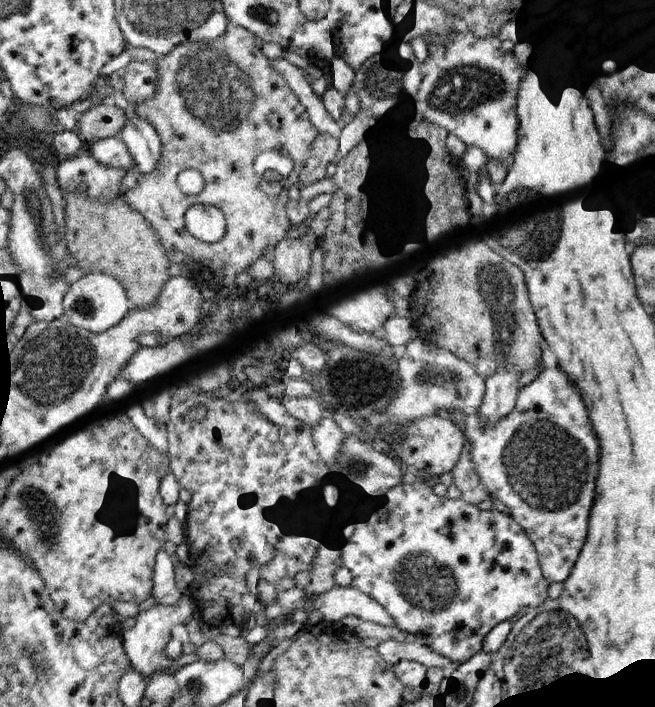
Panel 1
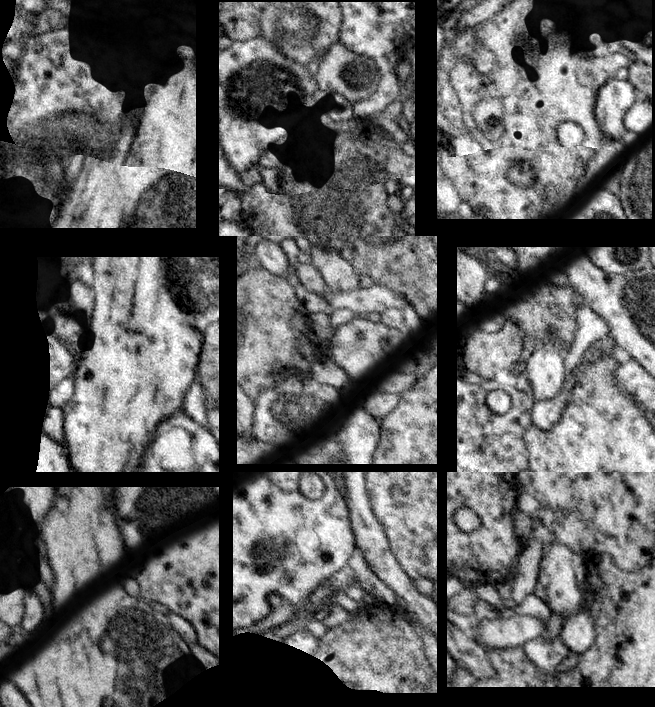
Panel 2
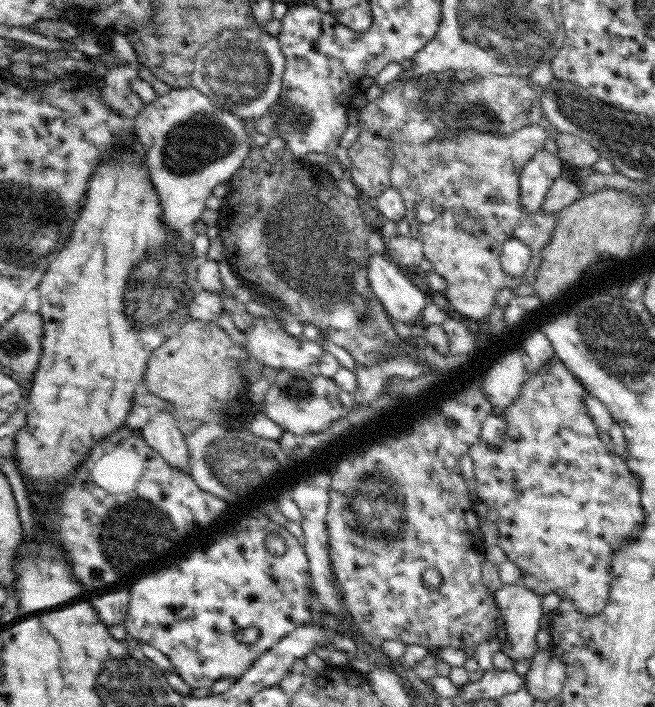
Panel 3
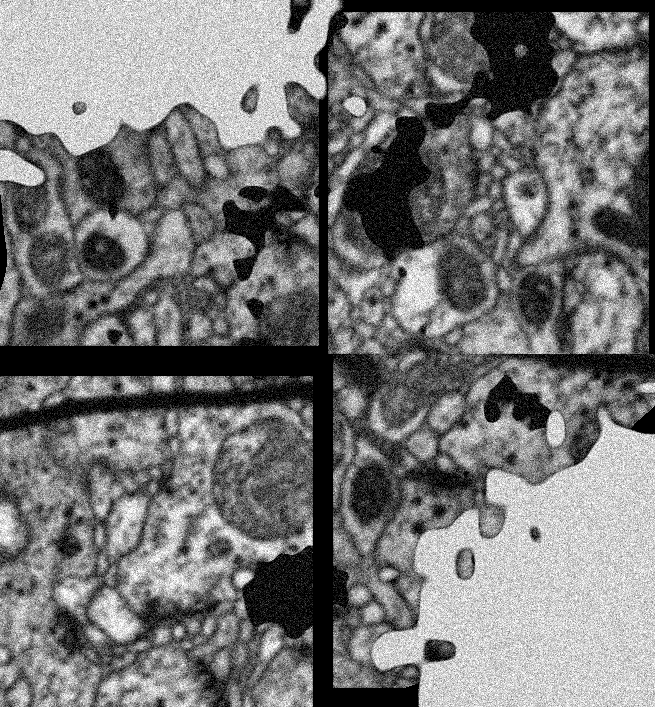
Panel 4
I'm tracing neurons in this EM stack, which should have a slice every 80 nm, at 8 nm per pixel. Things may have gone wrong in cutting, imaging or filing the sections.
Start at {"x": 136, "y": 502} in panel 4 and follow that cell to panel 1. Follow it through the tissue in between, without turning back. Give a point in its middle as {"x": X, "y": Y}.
{"x": 145, "y": 645}

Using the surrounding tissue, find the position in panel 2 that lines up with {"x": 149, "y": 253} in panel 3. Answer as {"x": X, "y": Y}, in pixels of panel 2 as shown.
{"x": 163, "y": 193}

